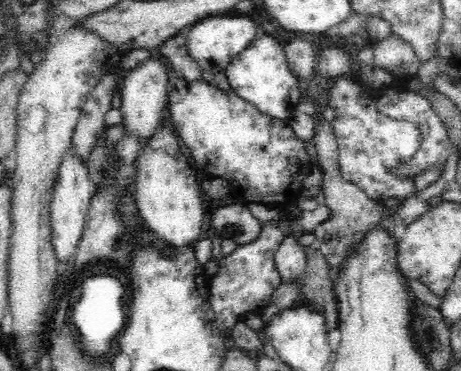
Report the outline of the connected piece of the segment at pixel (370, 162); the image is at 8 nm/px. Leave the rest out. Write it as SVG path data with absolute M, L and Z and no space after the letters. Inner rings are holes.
M347 72L334 78L329 88L328 106L336 108L336 117L330 121L337 139L338 164L341 176L357 185L369 198L379 201L387 198L409 198L416 193L415 176L396 177L396 166L411 160L423 140L423 135L415 123L387 118L377 109L377 101L372 100L370 92L362 91L367 86L355 72ZM335 81L335 82L334 82Z

